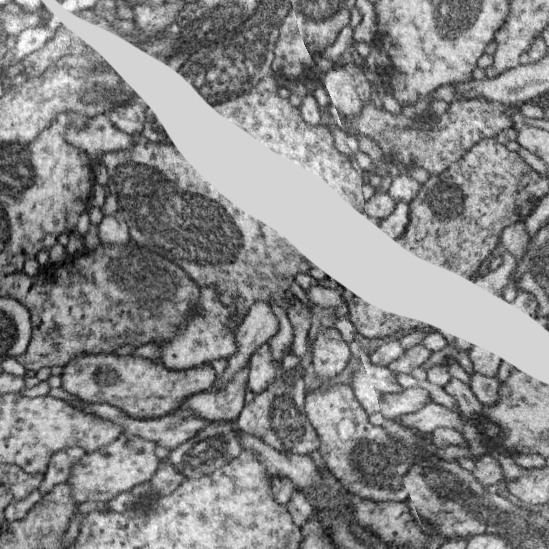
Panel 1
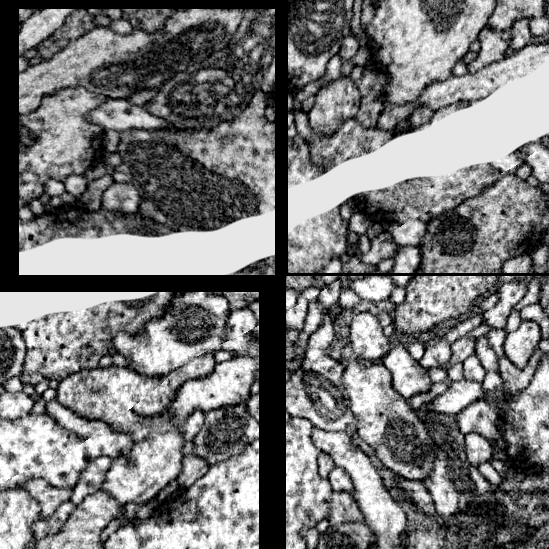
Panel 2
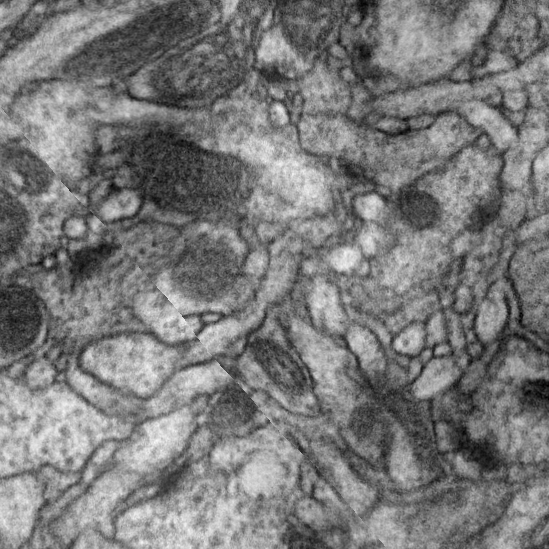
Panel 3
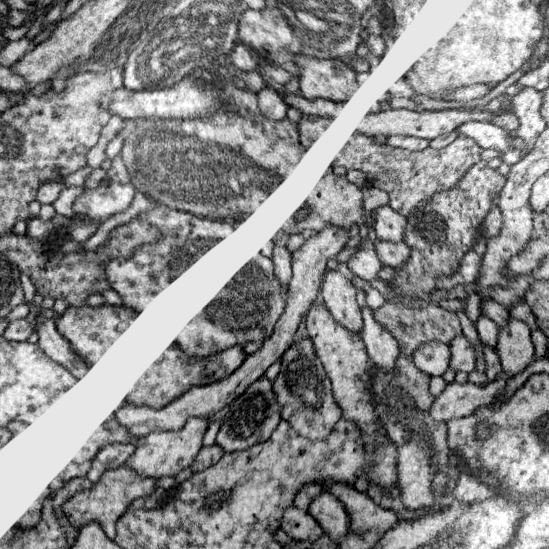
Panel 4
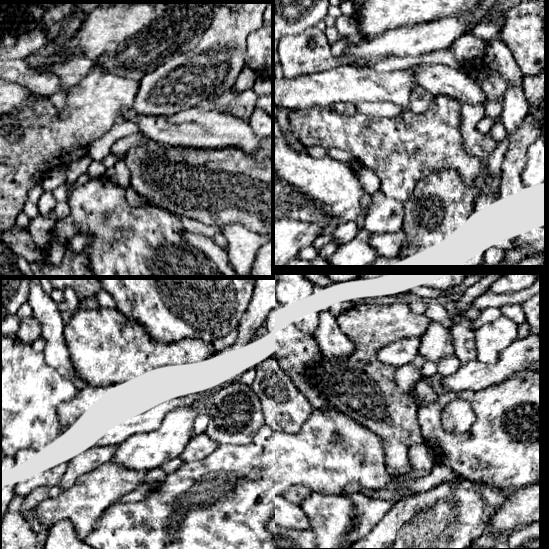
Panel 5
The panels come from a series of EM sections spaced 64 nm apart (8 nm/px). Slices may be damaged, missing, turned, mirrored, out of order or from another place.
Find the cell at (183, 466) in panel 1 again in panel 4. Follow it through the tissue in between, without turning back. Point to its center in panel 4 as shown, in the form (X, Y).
(251, 419)

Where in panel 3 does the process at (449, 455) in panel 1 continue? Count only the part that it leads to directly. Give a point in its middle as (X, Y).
(338, 383)

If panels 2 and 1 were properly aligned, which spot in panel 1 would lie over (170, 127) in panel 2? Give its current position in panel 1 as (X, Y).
(150, 147)

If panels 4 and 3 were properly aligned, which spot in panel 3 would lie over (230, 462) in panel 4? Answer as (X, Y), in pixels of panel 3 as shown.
(232, 440)

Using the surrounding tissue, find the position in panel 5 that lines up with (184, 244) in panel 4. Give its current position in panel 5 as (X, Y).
(166, 250)

